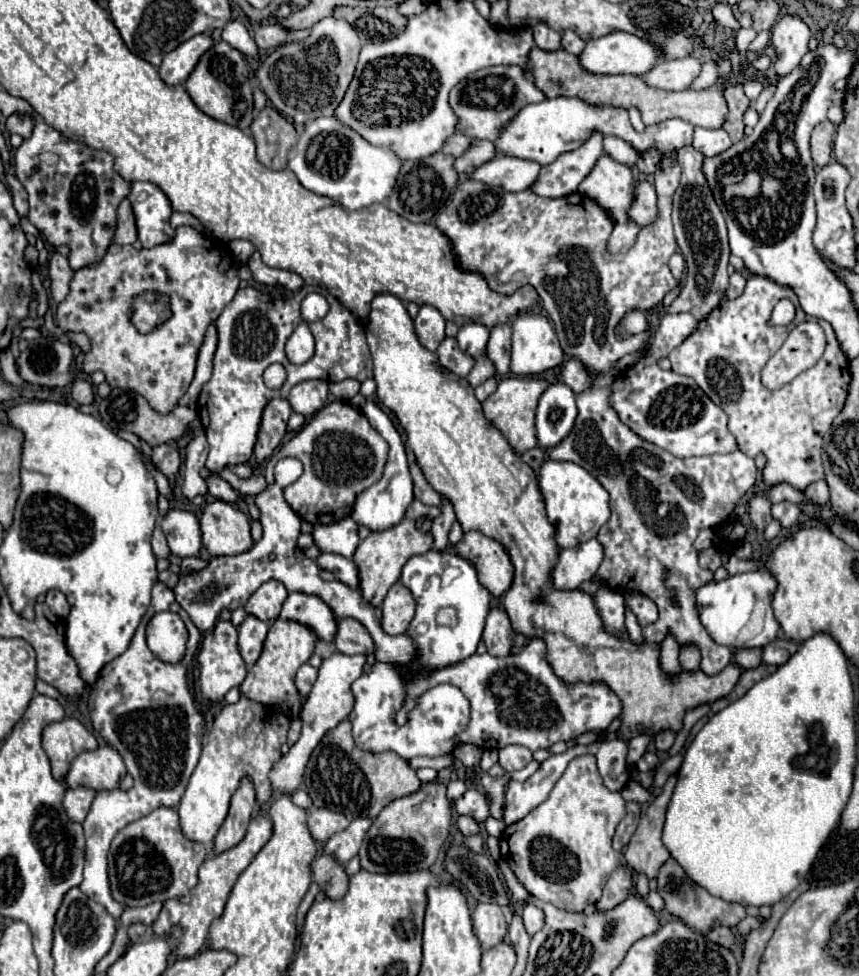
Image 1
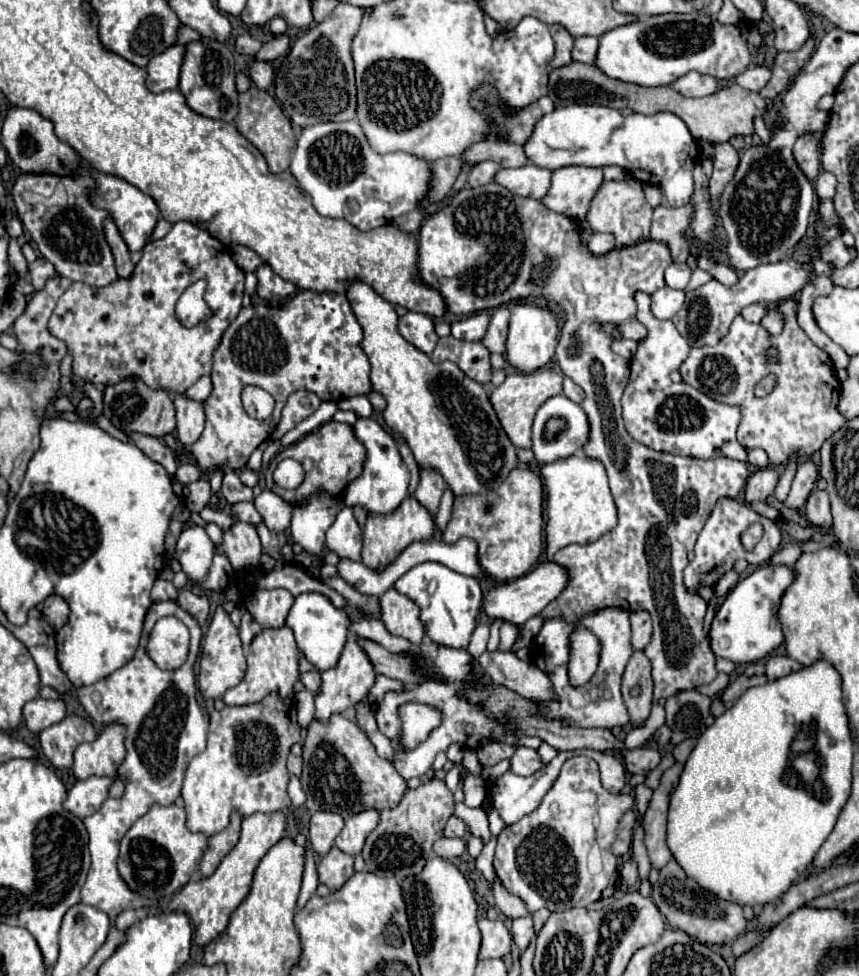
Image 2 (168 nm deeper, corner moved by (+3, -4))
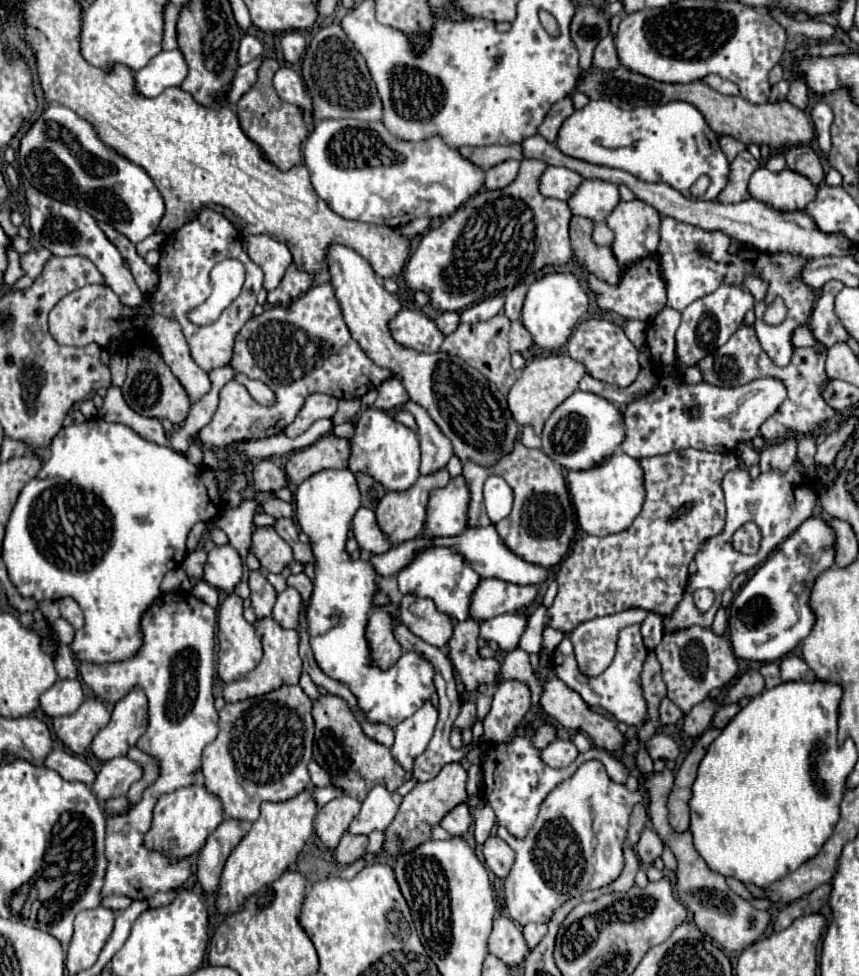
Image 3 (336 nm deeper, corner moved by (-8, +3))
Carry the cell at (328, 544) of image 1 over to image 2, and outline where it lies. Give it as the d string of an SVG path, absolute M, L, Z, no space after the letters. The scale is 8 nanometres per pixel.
M343 507L333 521L333 525L327 529L325 535L325 545L335 551L341 559L351 559L359 561L361 559L361 535L363 531L359 529L353 511L349 507Z

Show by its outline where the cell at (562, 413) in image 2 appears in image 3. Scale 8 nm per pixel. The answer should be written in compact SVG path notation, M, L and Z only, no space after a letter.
M576 390L548 418L542 430L542 450L552 462L566 470L590 470L604 464L624 438L626 426L620 408L602 396Z

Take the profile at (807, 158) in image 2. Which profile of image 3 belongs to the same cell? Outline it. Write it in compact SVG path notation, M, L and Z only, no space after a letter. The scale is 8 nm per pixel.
M800 146L800 148L790 148L786 152L786 166L802 176L806 176L814 186L818 186L824 180L824 168L822 162L810 146Z

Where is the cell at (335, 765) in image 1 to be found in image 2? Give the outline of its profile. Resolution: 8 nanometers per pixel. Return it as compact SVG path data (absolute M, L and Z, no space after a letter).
M331 715L325 725L317 721L309 725L309 733L303 743L301 783L307 795L305 807L311 813L331 811L343 819L367 809L383 811L397 807L407 791L407 781L387 759L377 755L373 743L363 735L363 729L345 715Z

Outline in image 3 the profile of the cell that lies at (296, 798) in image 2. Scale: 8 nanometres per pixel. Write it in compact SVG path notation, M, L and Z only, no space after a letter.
M328 786L328 788L312 788L312 790L314 790L314 798L316 798L318 806L324 806L324 804L328 804L330 800L338 798L340 794L344 794L342 788L336 788L336 786Z

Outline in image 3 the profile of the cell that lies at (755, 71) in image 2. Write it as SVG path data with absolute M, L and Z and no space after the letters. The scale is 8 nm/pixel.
M780 80L780 82L772 88L772 92L770 92L770 102L782 102L782 100L786 100L788 88L790 88L790 82L788 82L788 80Z

